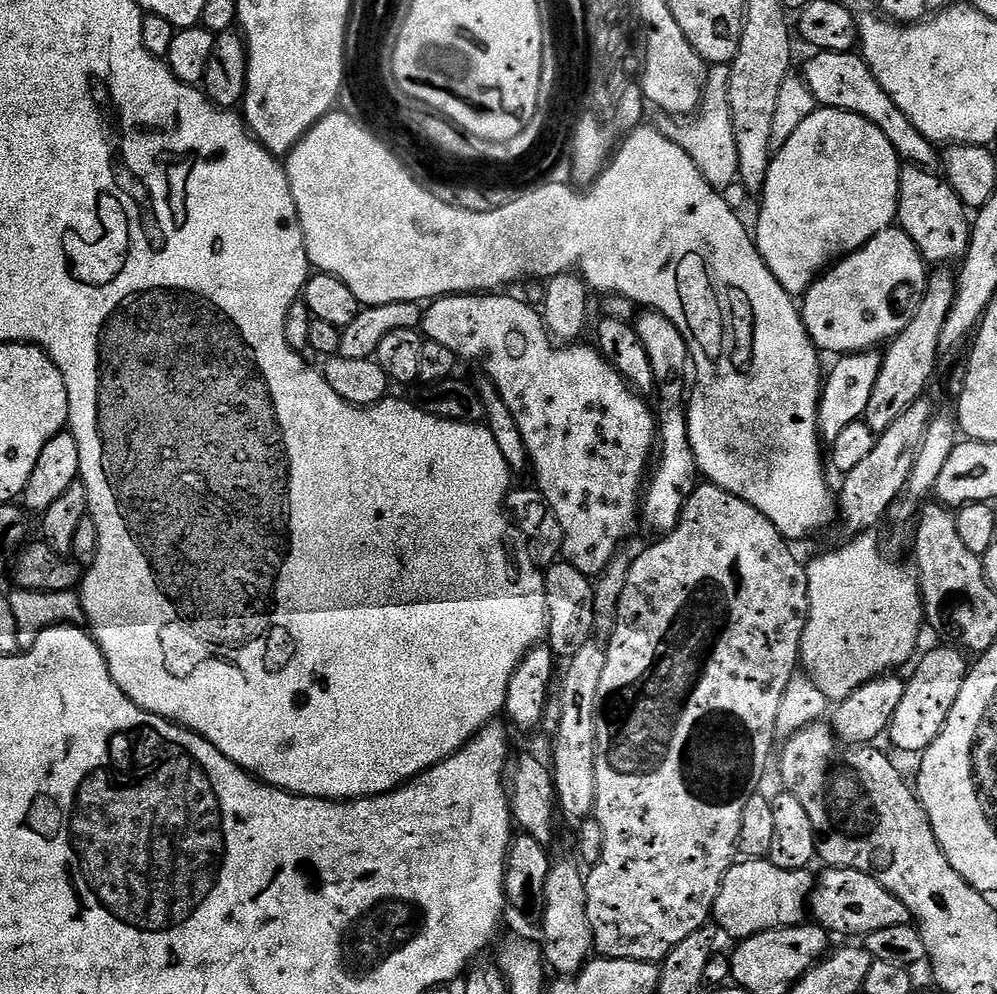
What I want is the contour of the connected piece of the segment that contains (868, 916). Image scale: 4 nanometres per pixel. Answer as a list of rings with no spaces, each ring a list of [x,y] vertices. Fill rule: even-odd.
[[[825,867],[824,873],[818,876],[818,887],[814,892],[814,899],[810,904],[810,912],[814,915],[815,923],[827,928],[829,933],[836,932],[860,932],[867,934],[874,930],[886,930],[886,926],[902,926],[909,923],[910,909],[907,904],[896,897],[889,888],[883,888],[876,881],[875,876],[867,876],[864,872],[859,872],[853,868],[830,868]]]

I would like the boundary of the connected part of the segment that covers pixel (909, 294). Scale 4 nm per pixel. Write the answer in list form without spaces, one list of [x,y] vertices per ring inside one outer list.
[[[899,226],[882,230],[859,250],[833,263],[804,293],[802,315],[806,330],[811,334],[816,347],[824,354],[879,349],[891,342],[899,332],[906,330],[906,326],[910,326],[910,322],[918,314],[918,306],[922,306],[929,275],[929,265],[918,246],[914,246],[910,234],[903,232]]]

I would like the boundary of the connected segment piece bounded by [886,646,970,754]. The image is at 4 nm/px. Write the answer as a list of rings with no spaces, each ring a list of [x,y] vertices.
[[[956,646],[929,648],[919,657],[920,665],[913,670],[912,677],[907,677],[902,702],[898,702],[898,710],[894,710],[886,733],[898,751],[922,754],[932,745],[934,738],[942,734],[950,710],[954,710],[954,702],[958,702],[958,694],[962,694],[962,682],[968,677],[970,661],[967,658]]]

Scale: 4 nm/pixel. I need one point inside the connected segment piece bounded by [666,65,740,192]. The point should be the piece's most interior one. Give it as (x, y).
(709, 140)

